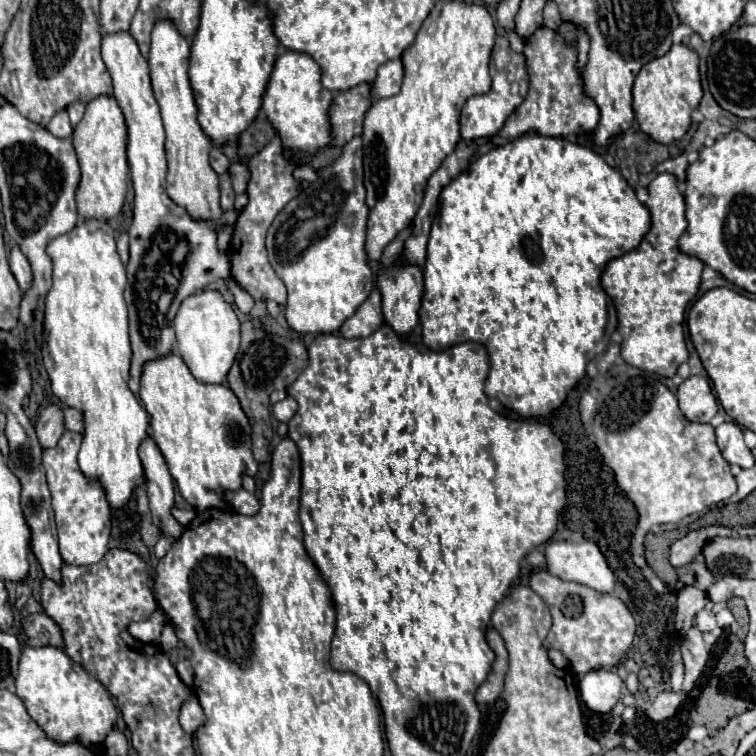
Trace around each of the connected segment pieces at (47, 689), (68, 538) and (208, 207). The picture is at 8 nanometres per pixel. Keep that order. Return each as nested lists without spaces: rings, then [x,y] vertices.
[[[26,647],[22,651],[16,695],[22,699],[30,717],[38,723],[46,737],[56,743],[78,741],[84,747],[104,745],[106,735],[116,725],[118,711],[102,683],[58,647]]]
[[[64,431],[62,439],[56,447],[44,451],[44,469],[48,477],[48,487],[52,493],[52,509],[56,513],[58,525],[58,541],[60,541],[60,555],[70,565],[92,565],[98,563],[104,553],[108,551],[110,531],[112,531],[112,515],[104,491],[98,483],[86,479],[78,469],[78,449],[80,449],[82,435]]]
[[[158,21],[152,29],[148,63],[150,63],[154,97],[160,105],[160,113],[166,129],[166,157],[168,157],[166,193],[176,205],[184,207],[192,219],[218,221],[222,217],[220,177],[208,163],[208,153],[212,149],[212,143],[202,133],[196,121],[196,103],[188,81],[188,57],[190,57],[190,45],[176,31],[172,21]]]

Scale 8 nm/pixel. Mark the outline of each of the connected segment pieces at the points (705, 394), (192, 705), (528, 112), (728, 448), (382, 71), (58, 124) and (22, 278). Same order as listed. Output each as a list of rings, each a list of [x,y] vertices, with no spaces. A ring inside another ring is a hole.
[[[702,375],[688,377],[678,387],[676,395],[678,395],[678,401],[680,401],[682,413],[690,421],[708,423],[716,415],[716,411],[718,411],[716,397],[712,395],[712,389],[710,389],[708,381]]]
[[[194,695],[188,701],[184,701],[180,709],[180,725],[186,733],[196,733],[196,729],[204,725],[204,711]]]
[[[538,27],[534,35],[526,41],[524,47],[526,71],[530,77],[530,91],[524,103],[506,119],[500,133],[514,139],[526,135],[528,131],[536,131],[548,137],[574,137],[580,133],[588,133],[598,125],[600,113],[592,99],[584,95],[580,73],[576,71],[576,47],[566,45],[556,31]]]
[[[730,421],[730,423],[722,423],[720,427],[716,427],[716,441],[718,441],[718,447],[720,447],[724,459],[730,465],[740,465],[744,469],[754,467],[754,455],[746,447],[742,429],[736,423]]]
[[[392,59],[384,63],[378,69],[378,77],[374,79],[372,95],[374,97],[392,97],[396,91],[400,91],[400,79],[404,79],[404,65],[398,59]]]
[[[58,111],[46,127],[48,127],[48,131],[52,131],[52,135],[56,135],[56,137],[60,137],[60,139],[66,139],[66,137],[72,135],[70,117],[68,117],[66,111]]]
[[[16,245],[10,251],[10,269],[12,269],[12,273],[14,273],[20,289],[26,291],[32,285],[32,269],[30,269],[28,259],[24,259],[24,253]]]

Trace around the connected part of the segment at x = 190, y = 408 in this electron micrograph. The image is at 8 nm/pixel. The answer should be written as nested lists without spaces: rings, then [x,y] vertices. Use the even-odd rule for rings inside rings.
[[[170,355],[158,361],[150,361],[144,365],[142,383],[140,383],[140,399],[146,407],[146,411],[152,417],[152,439],[160,447],[170,475],[174,477],[178,491],[190,503],[196,511],[202,509],[232,509],[220,495],[224,491],[238,491],[242,489],[242,477],[244,475],[256,475],[258,463],[252,453],[252,425],[248,417],[244,415],[240,401],[226,385],[202,385],[196,381],[186,367],[186,363],[178,355]]]

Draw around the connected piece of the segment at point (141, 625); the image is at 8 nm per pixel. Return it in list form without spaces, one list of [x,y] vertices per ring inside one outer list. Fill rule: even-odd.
[[[156,611],[150,619],[146,621],[138,621],[138,623],[132,623],[128,627],[128,633],[144,643],[156,643],[160,633],[162,633],[162,627],[166,625],[166,617],[162,611]]]

